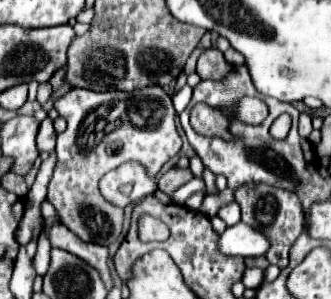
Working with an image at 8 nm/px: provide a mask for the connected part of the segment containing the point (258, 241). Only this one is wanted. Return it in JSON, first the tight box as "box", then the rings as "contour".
{"box":[218,222,268,256],"contour":[[[244,222],[226,228],[218,238],[218,250],[228,256],[262,256],[268,250],[268,240],[264,234],[252,230]]]}

